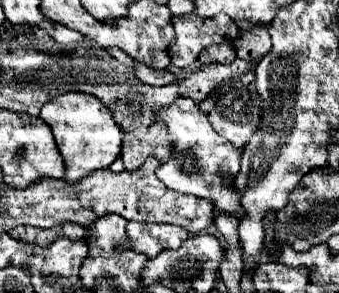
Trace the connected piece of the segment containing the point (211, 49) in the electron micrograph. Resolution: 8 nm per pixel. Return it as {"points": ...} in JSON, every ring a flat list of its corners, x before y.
{"points":[[219,43,219,45,209,45,203,49,203,53,199,55,201,63,233,63,237,59,235,47,231,43]]}

